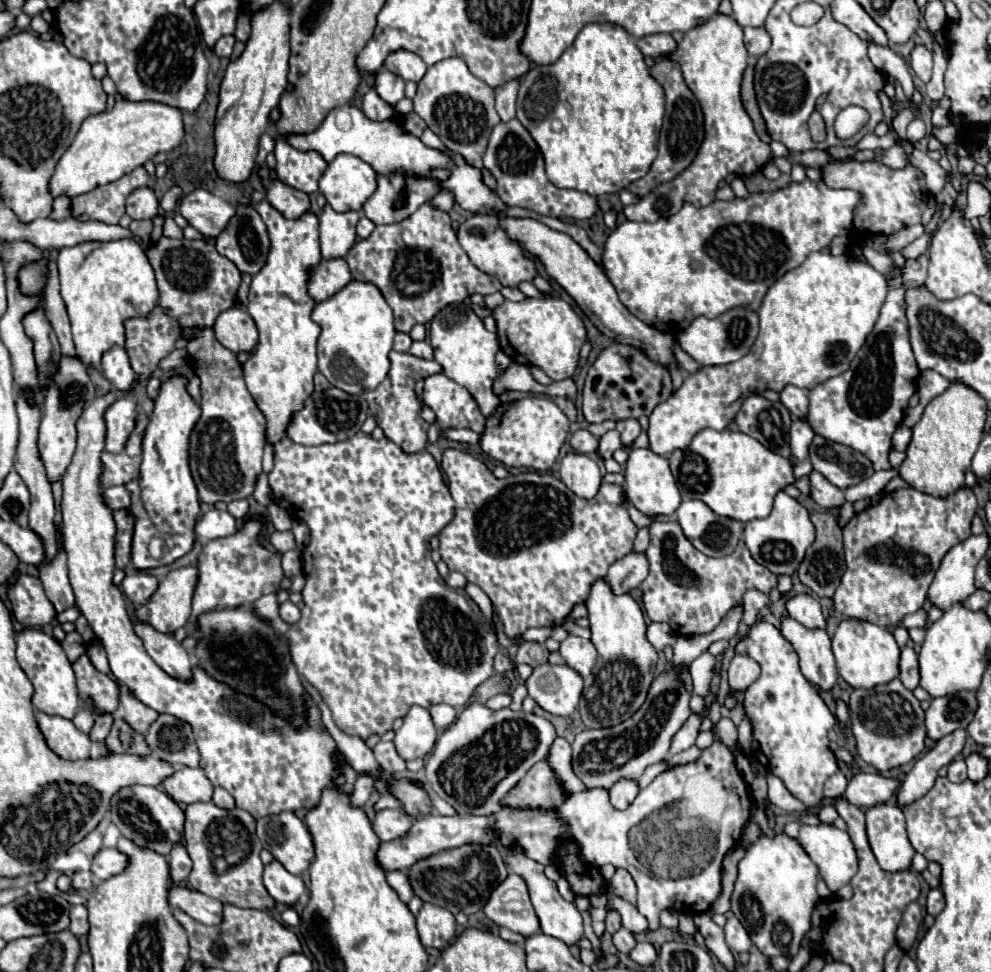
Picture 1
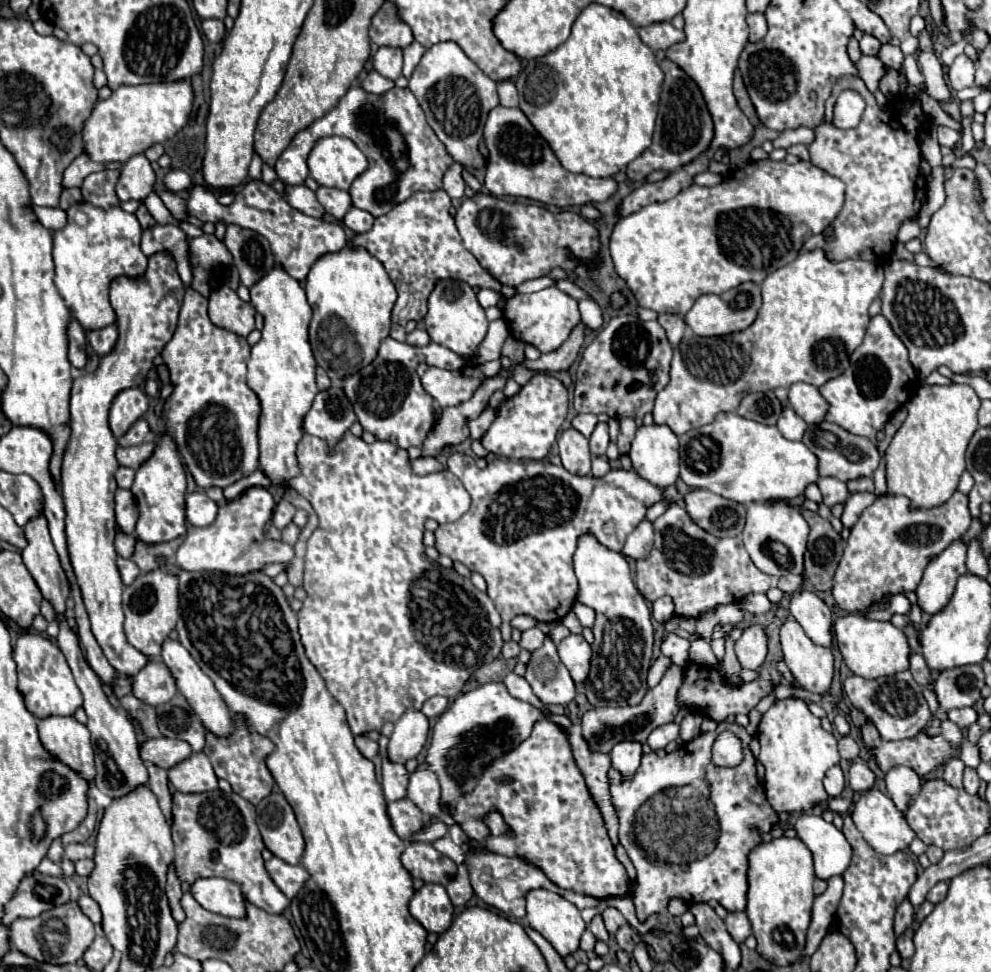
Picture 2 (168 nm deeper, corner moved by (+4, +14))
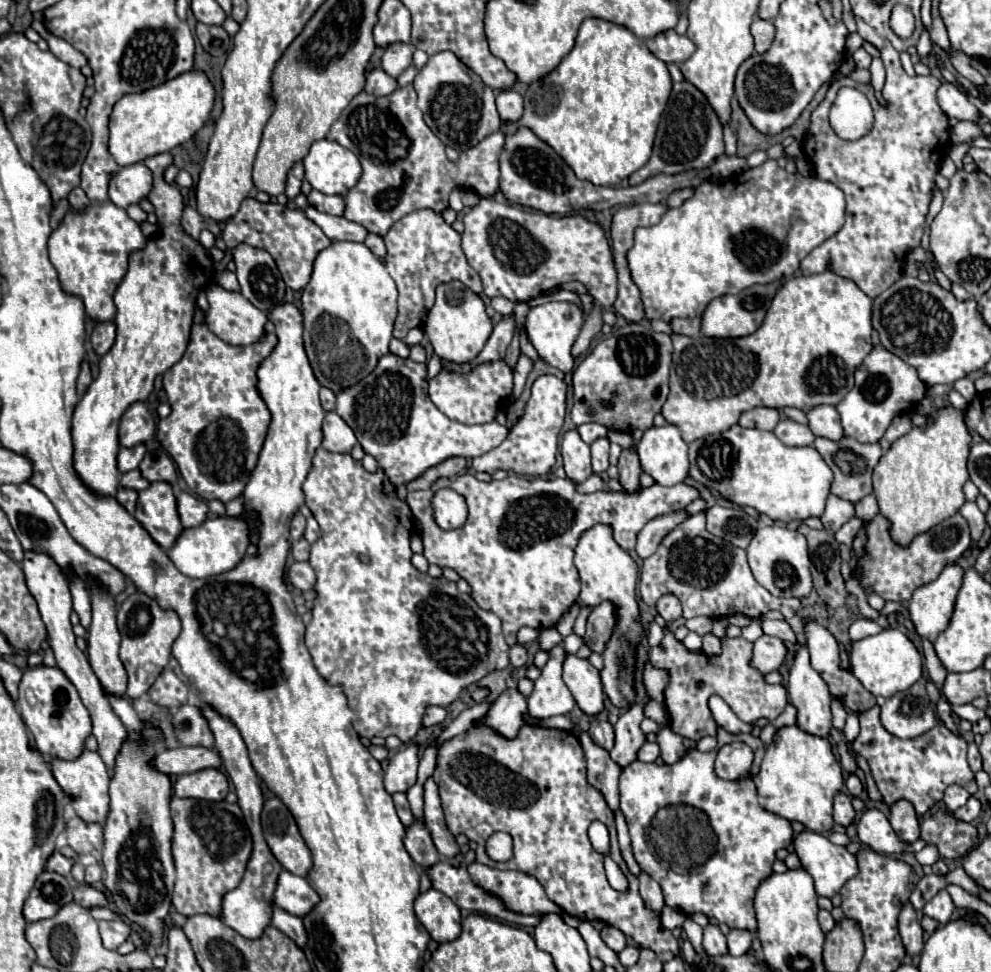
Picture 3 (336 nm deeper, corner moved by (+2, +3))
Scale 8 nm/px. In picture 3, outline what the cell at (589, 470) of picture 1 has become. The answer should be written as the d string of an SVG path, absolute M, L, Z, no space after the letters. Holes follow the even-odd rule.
M576 429L564 433L560 451L564 459L566 477L572 479L574 483L582 483L594 473L590 467L590 447L580 439Z

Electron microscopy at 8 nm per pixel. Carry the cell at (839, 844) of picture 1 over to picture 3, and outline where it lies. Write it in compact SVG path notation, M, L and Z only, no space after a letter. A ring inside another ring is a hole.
M802 831L800 835L794 837L794 849L796 849L796 855L798 855L804 871L808 871L810 877L814 879L814 889L816 889L816 895L820 895L820 897L828 897L828 899L834 897L842 889L842 885L858 873L856 855L852 855L846 847L838 847L838 845L830 843L828 837L820 835L820 833Z

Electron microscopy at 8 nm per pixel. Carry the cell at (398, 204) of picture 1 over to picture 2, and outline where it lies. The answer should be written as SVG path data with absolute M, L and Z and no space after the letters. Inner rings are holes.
M360 86L350 88L332 112L292 138L284 152L284 158L280 156L274 166L278 179L292 186L304 184L308 176L306 160L310 150L320 138L332 134L354 140L354 144L368 158L368 170L354 180L354 186L350 186L350 196L356 208L366 210L372 216L390 212L394 206L398 206L418 190L442 188L442 176L450 166L450 154L436 138L434 130L430 130L418 100L414 98L414 94L410 94L408 88L394 88L380 96L368 94Z

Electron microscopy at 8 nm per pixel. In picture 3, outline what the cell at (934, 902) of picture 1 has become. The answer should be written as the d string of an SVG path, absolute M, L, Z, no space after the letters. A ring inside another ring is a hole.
M940 891L934 899L930 899L926 905L924 905L924 915L936 919L940 925L946 925L954 913L954 903L952 903L952 897L948 895L948 891Z

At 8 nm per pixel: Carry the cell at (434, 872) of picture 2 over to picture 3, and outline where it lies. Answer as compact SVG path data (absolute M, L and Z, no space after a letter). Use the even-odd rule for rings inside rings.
M440 861L434 867L426 869L426 873L432 879L432 887L442 891L444 895L448 895L462 909L486 913L486 915L492 915L492 917L498 917L502 921L510 921L510 923L516 923L522 927L536 927L542 919L542 915L512 913L500 901L500 897L478 887L464 867L454 867L446 861Z

